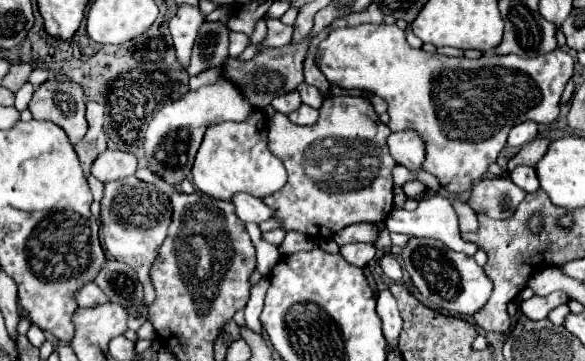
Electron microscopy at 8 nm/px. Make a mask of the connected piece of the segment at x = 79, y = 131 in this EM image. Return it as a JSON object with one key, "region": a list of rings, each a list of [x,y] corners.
{"region":[[[63,76],[49,80],[35,90],[29,102],[29,112],[35,120],[47,120],[61,126],[71,144],[83,140],[87,132],[83,90],[79,84]]]}

